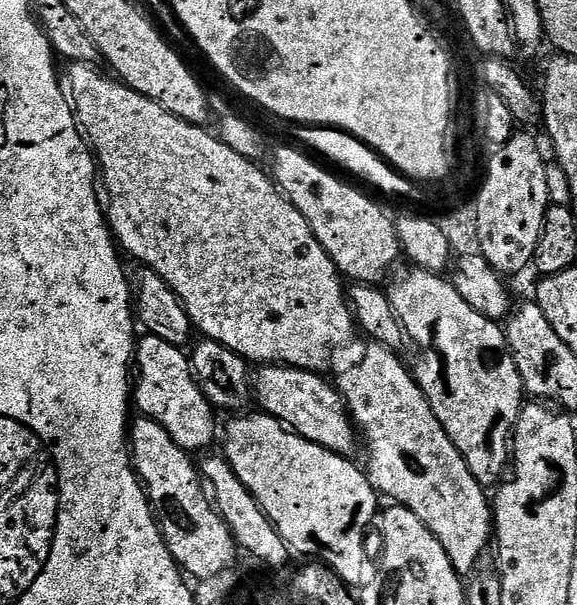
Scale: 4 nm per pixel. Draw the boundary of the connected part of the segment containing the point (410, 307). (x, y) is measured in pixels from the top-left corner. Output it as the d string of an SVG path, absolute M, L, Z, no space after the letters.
M417 267L411 271L390 288L388 301L404 327L405 337L420 347L420 365L414 368L416 382L427 396L438 422L442 422L446 434L462 454L466 466L470 466L470 474L474 474L479 484L499 485L510 464L510 441L516 420L526 403L523 379L505 340L505 329L497 321L474 310L474 306L458 294L451 279L434 272L423 272Z

